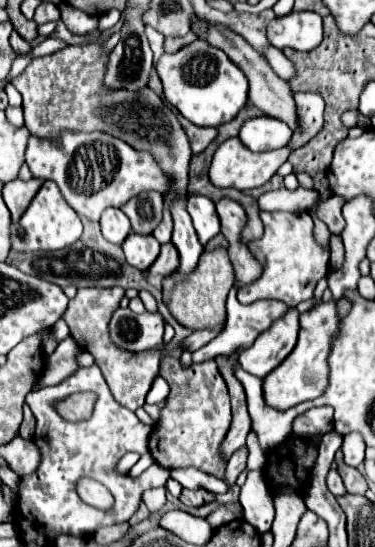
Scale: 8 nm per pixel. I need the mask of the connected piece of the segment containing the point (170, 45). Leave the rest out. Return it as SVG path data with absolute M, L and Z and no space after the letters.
M189 32L187 36L183 36L183 38L165 38L165 52L169 52L169 54L173 54L173 52L177 52L177 50L181 50L183 46L187 46L187 44L191 44L193 40L197 40L197 36L193 34L193 32Z

